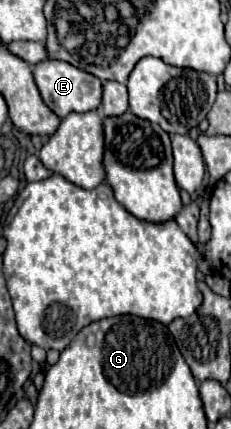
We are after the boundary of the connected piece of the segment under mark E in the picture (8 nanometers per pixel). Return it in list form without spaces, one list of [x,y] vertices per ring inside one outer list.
[[[46,58],[44,62],[38,62],[34,66],[34,80],[42,94],[42,100],[58,118],[64,118],[70,112],[96,110],[102,102],[102,82],[96,76],[92,76],[84,70],[78,70],[76,66],[72,66],[68,62],[50,60],[50,58]]]

